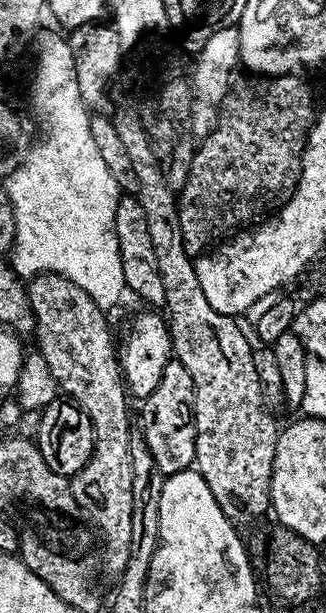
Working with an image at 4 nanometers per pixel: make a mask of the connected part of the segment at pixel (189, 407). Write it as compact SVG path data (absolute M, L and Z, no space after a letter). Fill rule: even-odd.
M171 358L170 363L164 365L160 385L152 389L148 398L141 400L140 407L142 407L140 437L148 445L152 461L156 461L158 466L158 472L165 477L187 470L193 464L196 453L194 386L188 369L184 369L184 365L180 365L178 359Z

